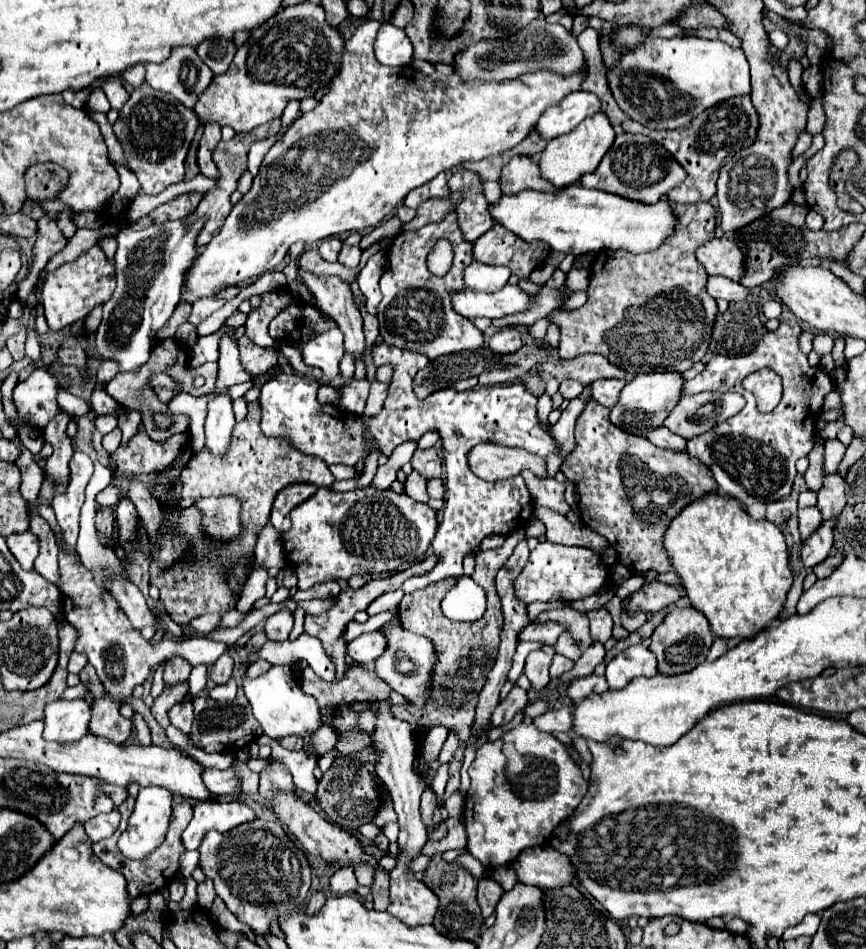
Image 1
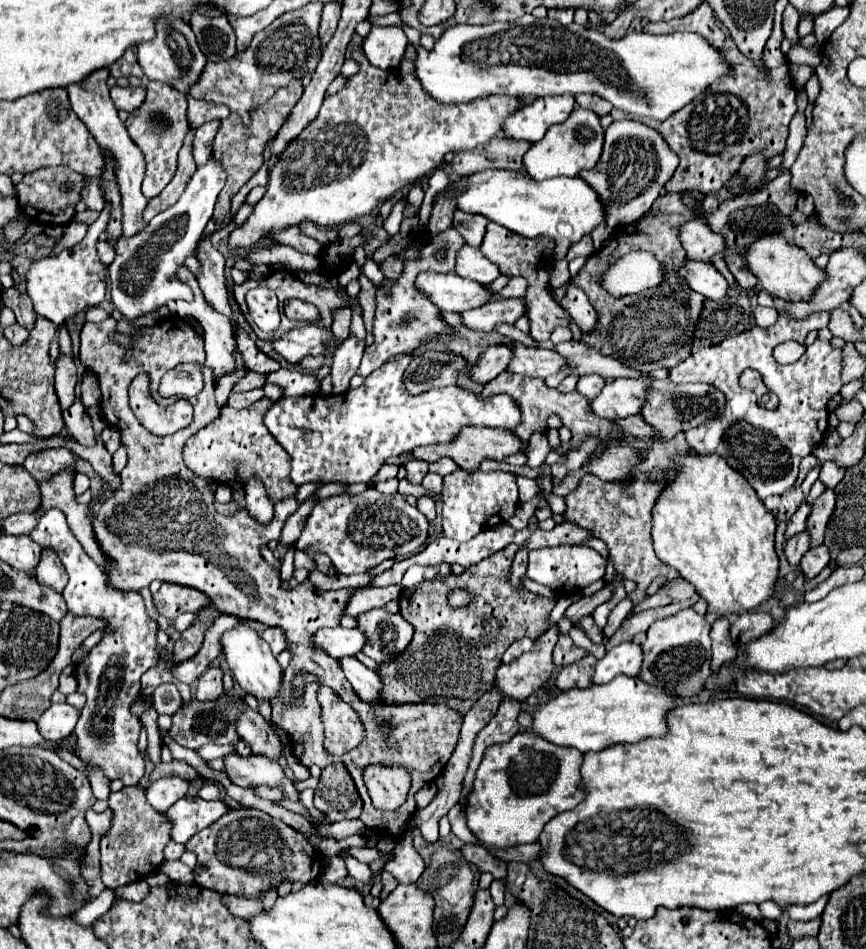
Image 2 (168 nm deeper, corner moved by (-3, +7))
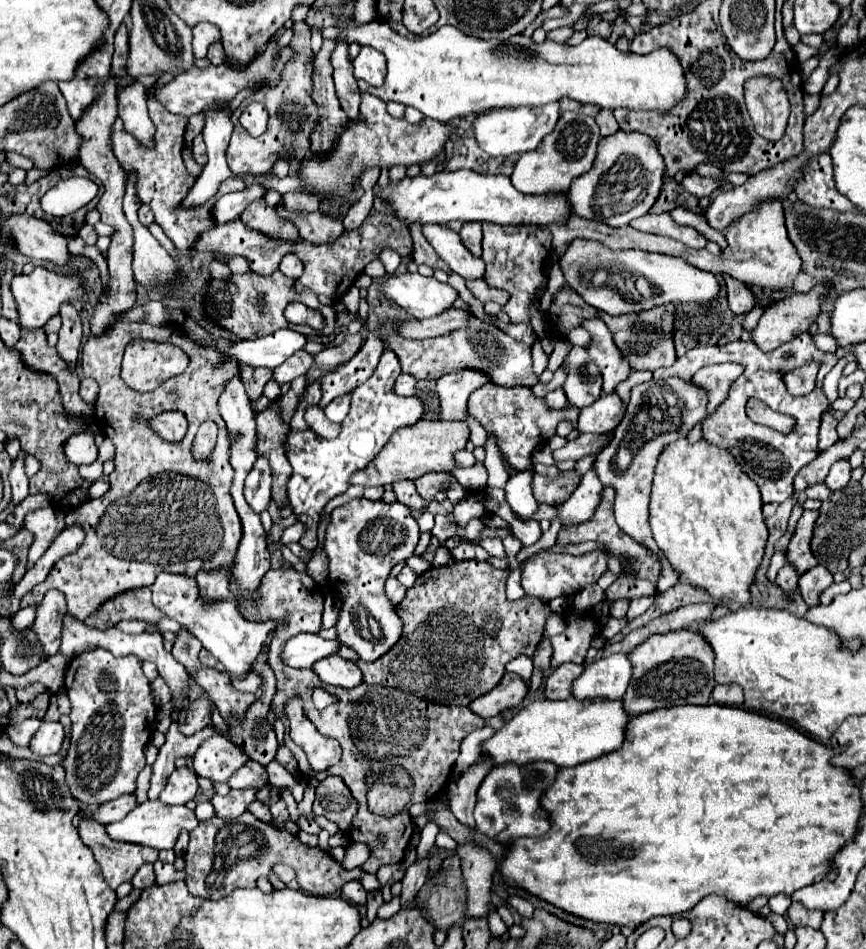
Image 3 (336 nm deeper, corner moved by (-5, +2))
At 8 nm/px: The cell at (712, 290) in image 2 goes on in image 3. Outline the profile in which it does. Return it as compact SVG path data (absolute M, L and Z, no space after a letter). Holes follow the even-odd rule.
M575 239L569 243L567 251L559 259L559 267L567 285L581 295L581 299L613 317L627 313L641 313L655 305L665 303L693 303L693 301L711 301L721 285L719 279L711 273L703 273L687 265L679 257L669 257L661 253L647 253L639 249L629 251L611 251L603 243L589 239ZM603 273L605 283L595 285L593 277Z

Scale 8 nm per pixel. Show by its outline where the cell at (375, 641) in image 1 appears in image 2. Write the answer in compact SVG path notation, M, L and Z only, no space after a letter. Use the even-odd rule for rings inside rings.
M321 628L321 632L317 632L317 646L325 648L325 652L329 652L329 656L333 658L343 658L343 656L357 656L363 646L367 644L367 636L363 630L353 628Z

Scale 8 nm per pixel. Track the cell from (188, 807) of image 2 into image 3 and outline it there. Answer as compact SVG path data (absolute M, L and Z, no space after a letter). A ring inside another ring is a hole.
M145 801L143 805L137 805L129 815L125 815L121 821L107 823L105 831L113 841L123 841L123 843L137 843L153 849L173 849L181 829L195 829L199 825L195 813L187 809L185 805L163 805L161 801Z

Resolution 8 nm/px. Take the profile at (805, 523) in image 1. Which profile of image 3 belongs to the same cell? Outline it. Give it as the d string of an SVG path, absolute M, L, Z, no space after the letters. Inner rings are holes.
M785 565L783 569L779 569L777 579L775 579L775 585L781 587L789 595L789 593L797 591L797 579L799 577L795 577L795 569L791 569L791 565Z

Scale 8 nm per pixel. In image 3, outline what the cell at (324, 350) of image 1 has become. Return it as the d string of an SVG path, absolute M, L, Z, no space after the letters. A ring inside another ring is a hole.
M279 329L265 337L257 337L251 341L237 341L227 351L223 351L223 357L251 367L275 369L295 351L301 351L305 343L307 339L303 339L301 333L295 333L291 329L289 331Z

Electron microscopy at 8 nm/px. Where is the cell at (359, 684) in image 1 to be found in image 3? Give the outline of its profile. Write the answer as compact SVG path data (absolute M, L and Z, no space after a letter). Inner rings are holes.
M293 697L287 707L287 719L291 723L291 739L307 753L309 765L313 771L327 771L329 767L333 767L339 757L341 757L341 745L335 739L323 737L313 725L311 721L307 721L303 717L302 699L301 697Z

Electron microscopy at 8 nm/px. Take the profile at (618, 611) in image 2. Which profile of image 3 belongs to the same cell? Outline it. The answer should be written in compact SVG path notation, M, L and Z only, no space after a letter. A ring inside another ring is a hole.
M617 599L617 601L611 601L611 603L609 603L609 615L613 615L613 617L625 617L629 603L631 603L629 599Z

